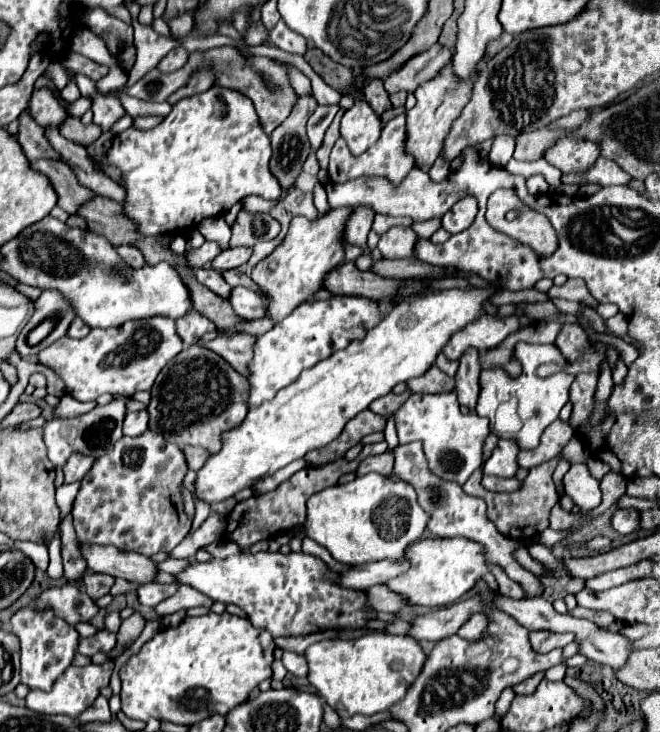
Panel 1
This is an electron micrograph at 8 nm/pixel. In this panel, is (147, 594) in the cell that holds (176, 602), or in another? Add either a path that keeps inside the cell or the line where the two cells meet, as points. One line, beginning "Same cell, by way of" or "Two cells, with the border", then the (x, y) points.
Two cells, with the border (155, 608), (157, 608), (157, 606), (159, 606), (160, 603), (163, 603), (166, 599), (172, 597), (172, 595), (175, 595), (178, 592), (179, 584)

